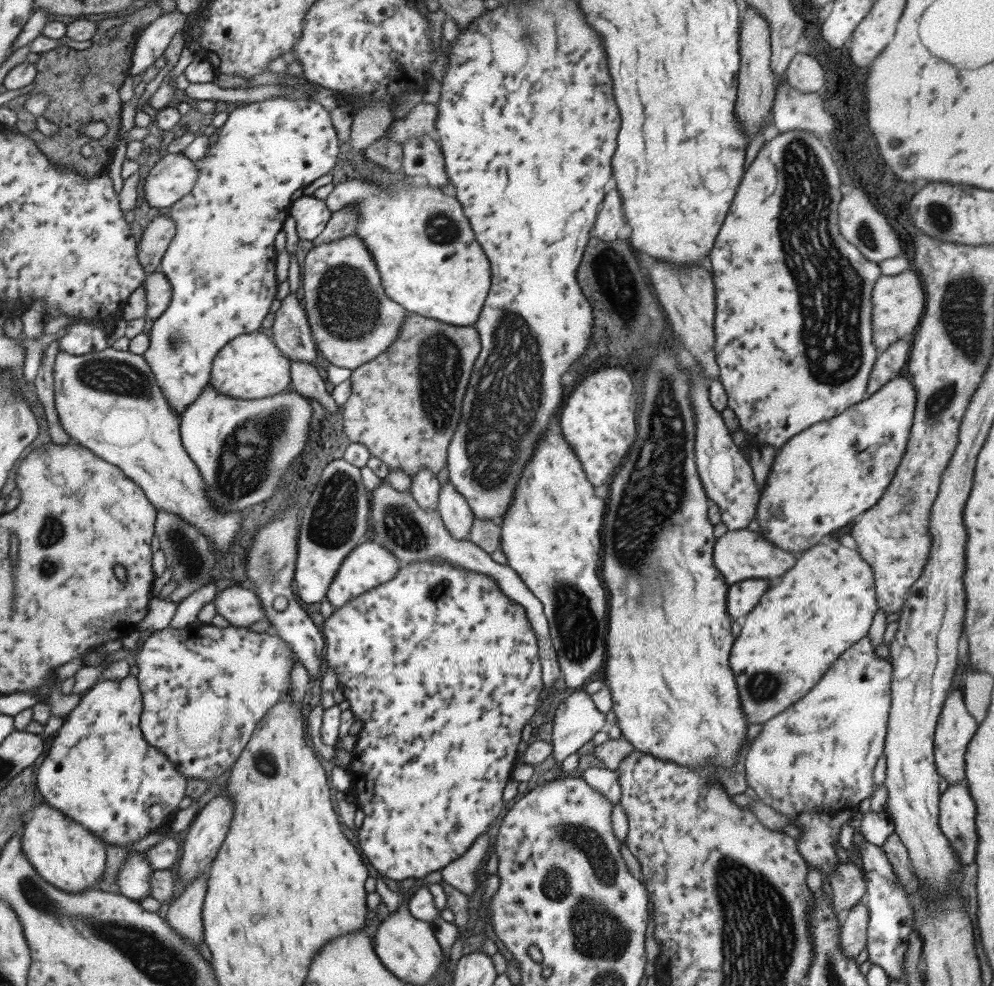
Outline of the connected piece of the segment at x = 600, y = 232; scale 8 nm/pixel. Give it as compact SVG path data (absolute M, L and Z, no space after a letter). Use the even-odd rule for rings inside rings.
M611 189L604 194L598 207L590 235L601 241L612 242L616 240L617 232L626 224L621 199L616 189Z

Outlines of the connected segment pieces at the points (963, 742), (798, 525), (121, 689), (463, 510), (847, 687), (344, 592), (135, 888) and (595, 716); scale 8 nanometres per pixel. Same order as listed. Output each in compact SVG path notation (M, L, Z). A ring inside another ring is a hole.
M953 690L947 693L937 723L934 729L933 740L933 758L938 777L943 777L949 786L963 783L964 781L964 764L963 758L968 743L976 732L977 724L974 718L967 712L963 702L961 690Z
M895 377L883 383L881 388L878 388L871 396L865 397L857 402L857 404L846 408L841 414L811 424L811 426L808 426L805 430L801 430L801 432L789 438L789 440L776 451L775 456L773 456L771 470L769 470L769 474L767 474L767 478L765 478L765 484L763 484L763 489L760 491L756 507L760 526L758 532L761 532L761 535L763 535L769 543L773 543L773 545L777 545L777 547L781 549L787 548L787 550L791 550L791 552L811 548L811 546L825 541L829 535L840 533L841 526L845 526L845 524L854 520L880 499L889 481L893 478L895 468L897 468L900 457L903 456L905 446L907 446L906 442L913 420L913 410L915 410L915 389L913 389L913 384L911 384L911 381L908 379Z
M127 674L121 680L98 680L79 698L77 706L63 717L63 725L53 734L51 746L35 776L35 785L43 800L61 814L85 827L102 842L126 848L143 836L157 832L175 816L179 802L185 797L186 778L167 757L143 740L139 720L142 698L135 676Z
M451 483L439 486L437 508L443 526L453 536L453 540L468 540L474 517L463 496L453 490Z
M867 634L851 644L821 676L817 684L797 702L763 723L759 734L749 744L744 760L745 781L763 804L786 817L800 829L796 850L808 868L819 870L827 884L839 859L832 843L837 841L840 827L848 824L858 804L873 793L873 776L877 759L883 754L886 723L890 708L891 663L875 655Z
M365 541L363 544L357 544L355 548L349 550L349 554L341 560L331 584L327 589L325 600L329 602L333 609L343 606L349 600L357 598L363 592L367 592L372 588L389 582L389 578L393 578L397 574L397 570L401 567L398 559L392 552L389 552L382 545L378 545L371 541Z
M131 852L131 856L125 858L115 878L117 893L132 901L143 900L149 896L152 870L149 861L141 854Z
M585 691L572 692L555 709L551 746L555 763L560 766L565 757L592 740L592 736L607 727L604 715L593 705Z

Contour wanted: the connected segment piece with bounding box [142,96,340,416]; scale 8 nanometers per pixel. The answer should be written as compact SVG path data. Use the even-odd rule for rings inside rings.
M279 96L271 100L236 107L219 128L217 139L206 153L193 161L197 167L195 184L181 196L164 216L173 221L175 233L159 262L160 270L171 285L171 301L165 312L152 322L149 346L143 359L167 404L177 416L209 383L212 360L217 351L236 336L256 331L275 299L276 252L274 239L289 214L291 194L311 184L333 168L339 154L339 140L321 104L306 97Z

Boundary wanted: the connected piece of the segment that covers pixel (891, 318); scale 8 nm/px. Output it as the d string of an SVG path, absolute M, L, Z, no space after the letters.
M905 269L897 275L881 275L871 290L871 340L877 352L914 334L924 309L924 290L918 275Z

